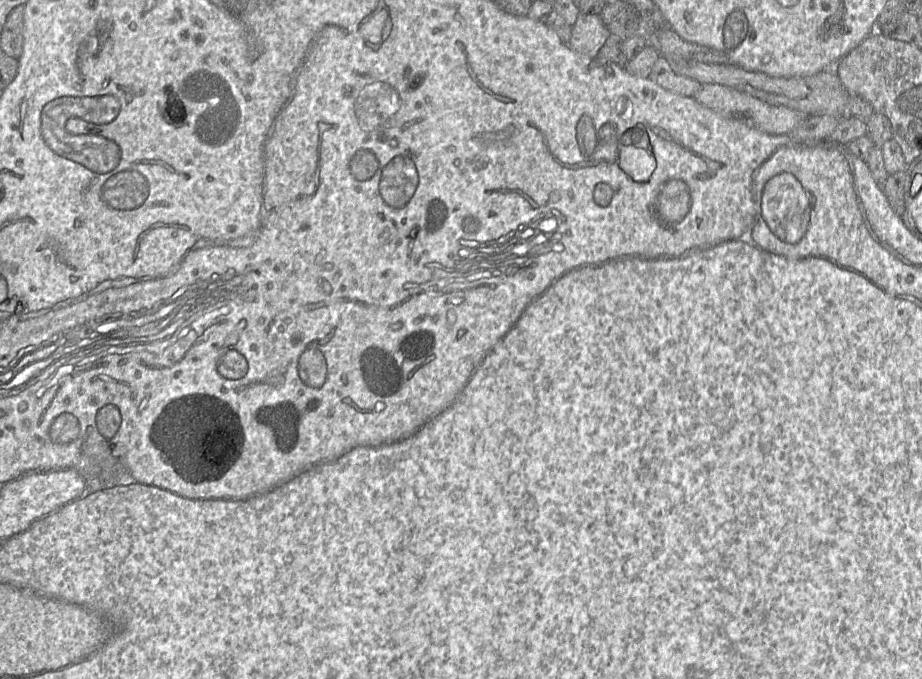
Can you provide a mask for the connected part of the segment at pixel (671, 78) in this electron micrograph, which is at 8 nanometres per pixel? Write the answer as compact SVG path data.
M662 56L657 58L648 78L664 89L682 96L694 96L702 86L697 80L675 72Z

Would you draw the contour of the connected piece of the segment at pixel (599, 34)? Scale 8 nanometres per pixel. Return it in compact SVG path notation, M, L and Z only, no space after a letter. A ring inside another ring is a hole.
M579 13L572 26L569 47L590 58L597 58L608 37L611 35L599 14Z

